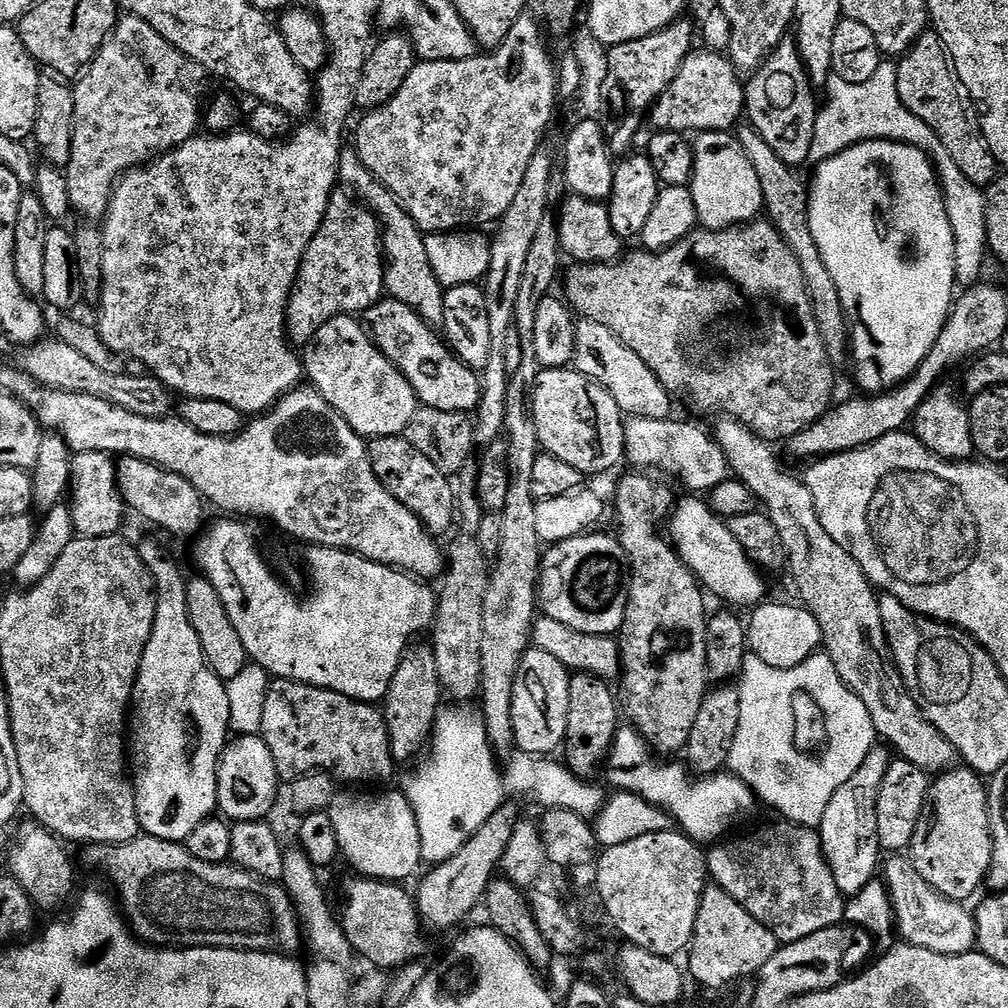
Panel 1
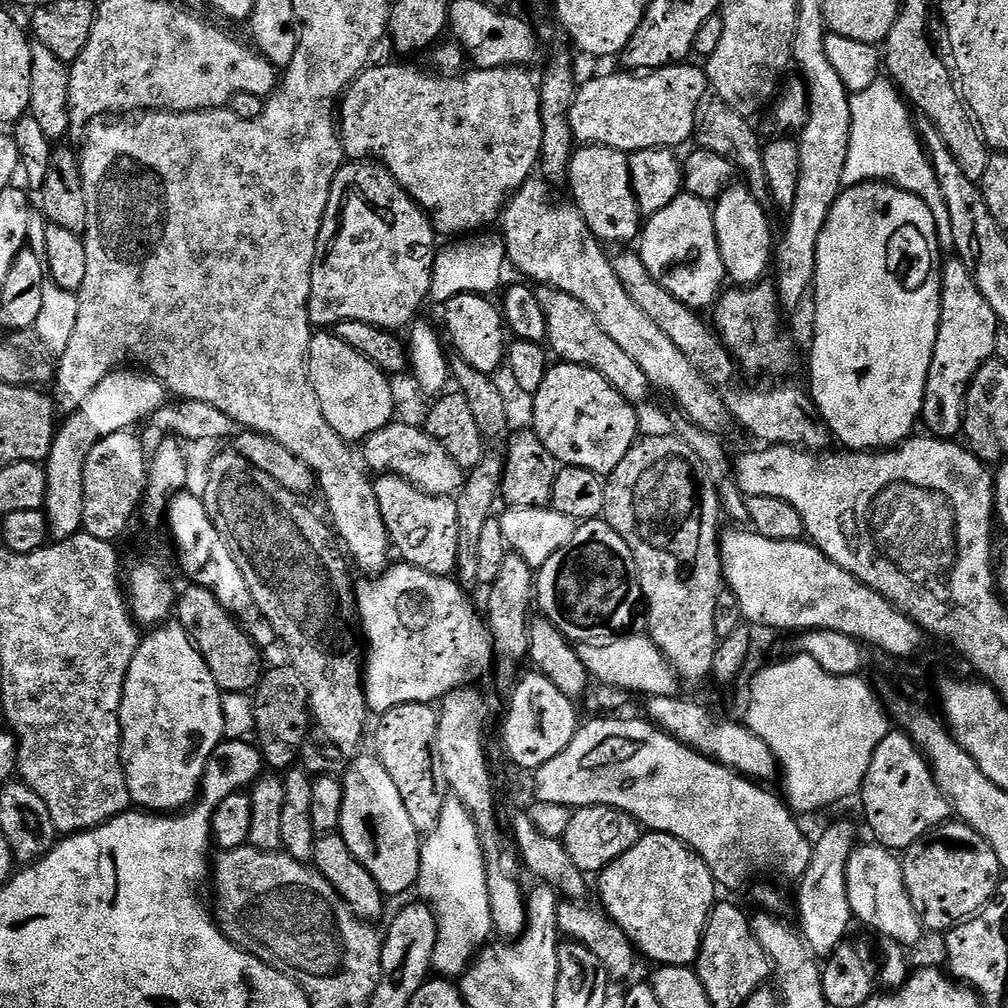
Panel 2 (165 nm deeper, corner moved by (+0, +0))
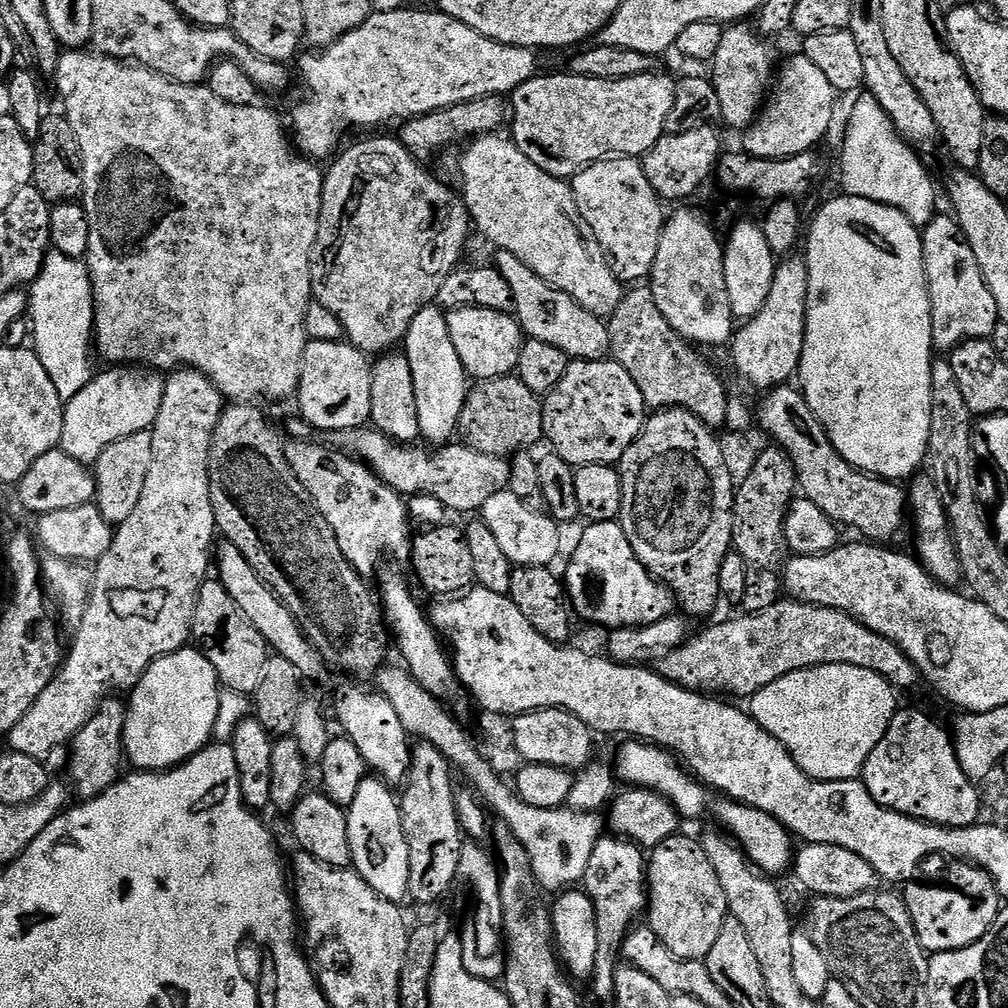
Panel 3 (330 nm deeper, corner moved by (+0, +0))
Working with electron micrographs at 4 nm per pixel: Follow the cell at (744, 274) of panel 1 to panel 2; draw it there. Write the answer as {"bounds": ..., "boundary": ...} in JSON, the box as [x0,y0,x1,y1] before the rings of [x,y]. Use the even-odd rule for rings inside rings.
{"bounds":[714,282,796,376],"boundary":[[[757,282],[729,287],[716,301],[715,312],[714,331],[743,371],[745,368],[752,376],[760,376],[763,372],[768,376],[780,376],[795,366],[796,348],[784,333],[784,324],[780,321],[782,305],[775,283]]]}

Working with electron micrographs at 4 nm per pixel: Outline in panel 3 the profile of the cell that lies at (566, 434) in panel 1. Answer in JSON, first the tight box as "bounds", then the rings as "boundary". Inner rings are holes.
{"bounds":[542,359,646,468],"boundary":[[[614,359],[606,360],[572,360],[568,369],[565,370],[565,376],[561,378],[555,389],[545,395],[542,400],[544,406],[544,434],[547,443],[552,443],[552,448],[557,457],[565,460],[567,464],[571,464],[576,468],[585,468],[591,464],[606,464],[609,466],[619,465],[620,459],[626,454],[626,450],[636,439],[639,438],[640,432],[644,429],[644,421],[646,419],[646,405],[643,396],[635,386],[634,381],[630,378],[630,374]]]}

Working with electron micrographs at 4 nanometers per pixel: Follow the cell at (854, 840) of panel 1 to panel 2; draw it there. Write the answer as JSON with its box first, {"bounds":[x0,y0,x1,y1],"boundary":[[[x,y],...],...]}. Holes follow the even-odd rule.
{"bounds":[795,824,857,958],"boundary":[[[832,824],[815,841],[809,868],[798,880],[800,886],[800,901],[795,901],[795,908],[800,910],[798,931],[808,951],[813,957],[827,958],[832,955],[845,939],[848,927],[854,924],[850,910],[850,898],[846,894],[846,866],[852,853],[857,847],[856,832],[846,825]],[[821,956],[821,957],[820,957]]]}

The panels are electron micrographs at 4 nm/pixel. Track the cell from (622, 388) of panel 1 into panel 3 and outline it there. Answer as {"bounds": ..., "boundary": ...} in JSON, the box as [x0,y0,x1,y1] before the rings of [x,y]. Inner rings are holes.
{"bounds":[494,251,610,360],"boundary":[[[497,251],[495,255],[494,267],[510,286],[514,315],[520,321],[523,335],[527,339],[557,348],[572,360],[609,359],[610,334],[607,323],[601,317],[590,314],[575,304],[567,294],[552,288],[509,252]]]}

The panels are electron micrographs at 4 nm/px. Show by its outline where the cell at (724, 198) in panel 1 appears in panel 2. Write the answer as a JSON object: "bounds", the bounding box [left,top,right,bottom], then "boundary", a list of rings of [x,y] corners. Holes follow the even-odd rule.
{"bounds":[712,183,774,286],"boundary":[[[733,183],[726,191],[714,201],[712,217],[714,218],[714,230],[718,238],[718,250],[722,254],[724,271],[727,279],[736,286],[747,286],[765,279],[764,271],[769,271],[774,260],[774,236],[772,240],[772,228],[768,225],[768,216],[764,213],[765,205],[757,200],[755,194],[743,183]]]}

